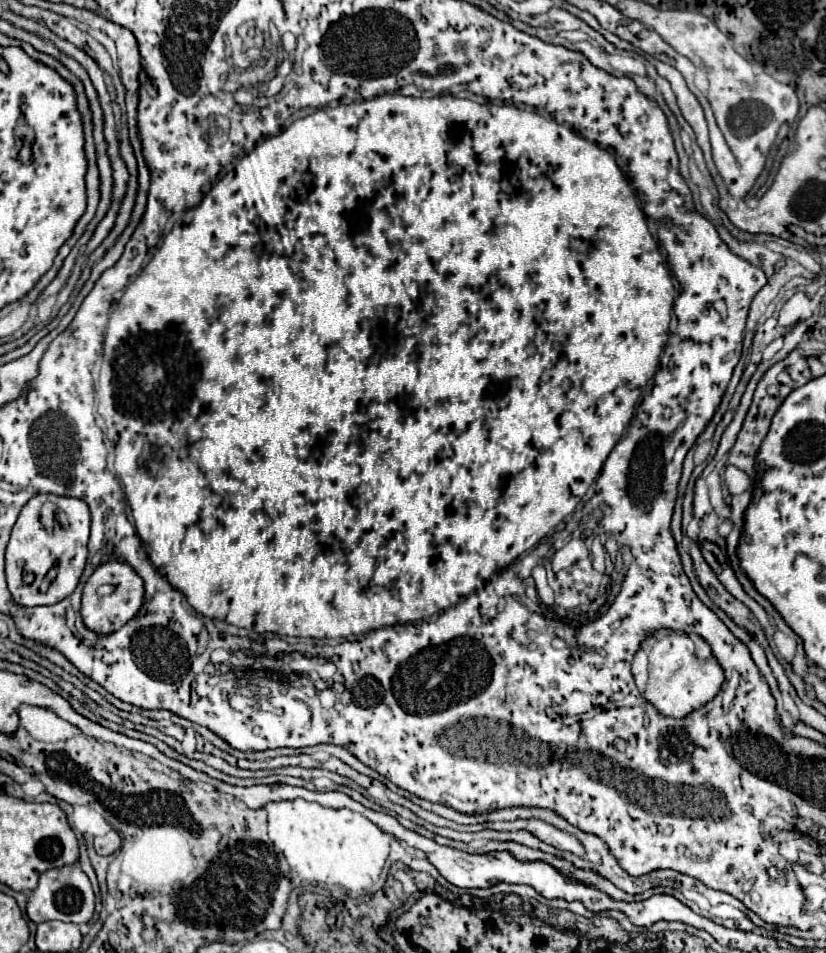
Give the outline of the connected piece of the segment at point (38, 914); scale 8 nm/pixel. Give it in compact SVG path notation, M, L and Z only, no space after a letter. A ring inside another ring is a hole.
M65 865L61 869L49 869L41 875L37 889L29 895L27 915L35 923L59 919L71 923L87 923L95 911L95 893L89 877L79 865Z

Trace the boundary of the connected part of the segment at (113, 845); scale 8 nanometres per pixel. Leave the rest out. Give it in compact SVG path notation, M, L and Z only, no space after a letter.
M109 831L103 837L95 839L95 849L99 855L113 855L121 847L121 837L117 831Z

